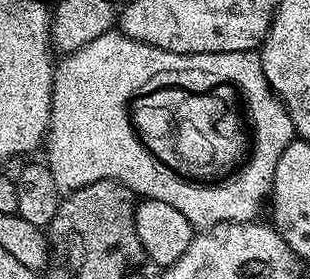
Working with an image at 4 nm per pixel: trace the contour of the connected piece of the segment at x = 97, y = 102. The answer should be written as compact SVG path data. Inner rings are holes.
M113 29L102 33L102 37L94 37L90 45L82 45L82 49L63 56L55 64L52 72L52 108L48 118L48 133L42 147L43 150L48 150L46 162L50 173L54 173L54 185L58 185L62 193L76 191L94 181L113 179L126 185L137 196L174 205L174 209L178 209L178 213L182 213L182 217L186 217L186 221L190 221L193 228L207 229L216 223L250 223L259 216L256 214L260 211L260 202L269 198L272 189L278 157L282 157L284 150L293 141L292 119L276 96L276 92L266 81L256 51L189 55L170 53L146 45L142 41L134 41L123 35L120 30ZM204 73L212 73L210 84L217 83L218 90L229 93L229 99L240 106L240 115L248 127L248 149L241 157L240 165L224 175L188 175L188 167L167 157L161 158L160 154L148 146L148 141L143 138L135 120L134 108L140 100L159 93L161 89L170 92L175 86L202 89Z

